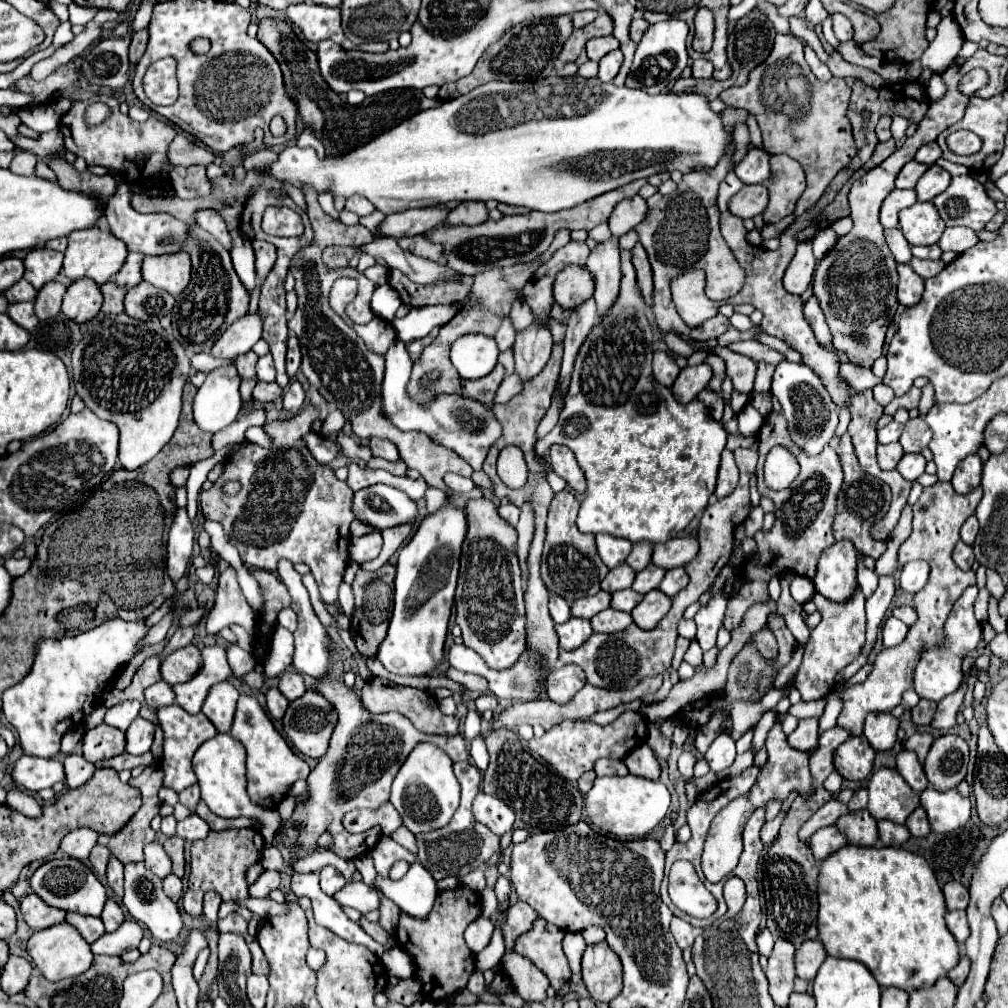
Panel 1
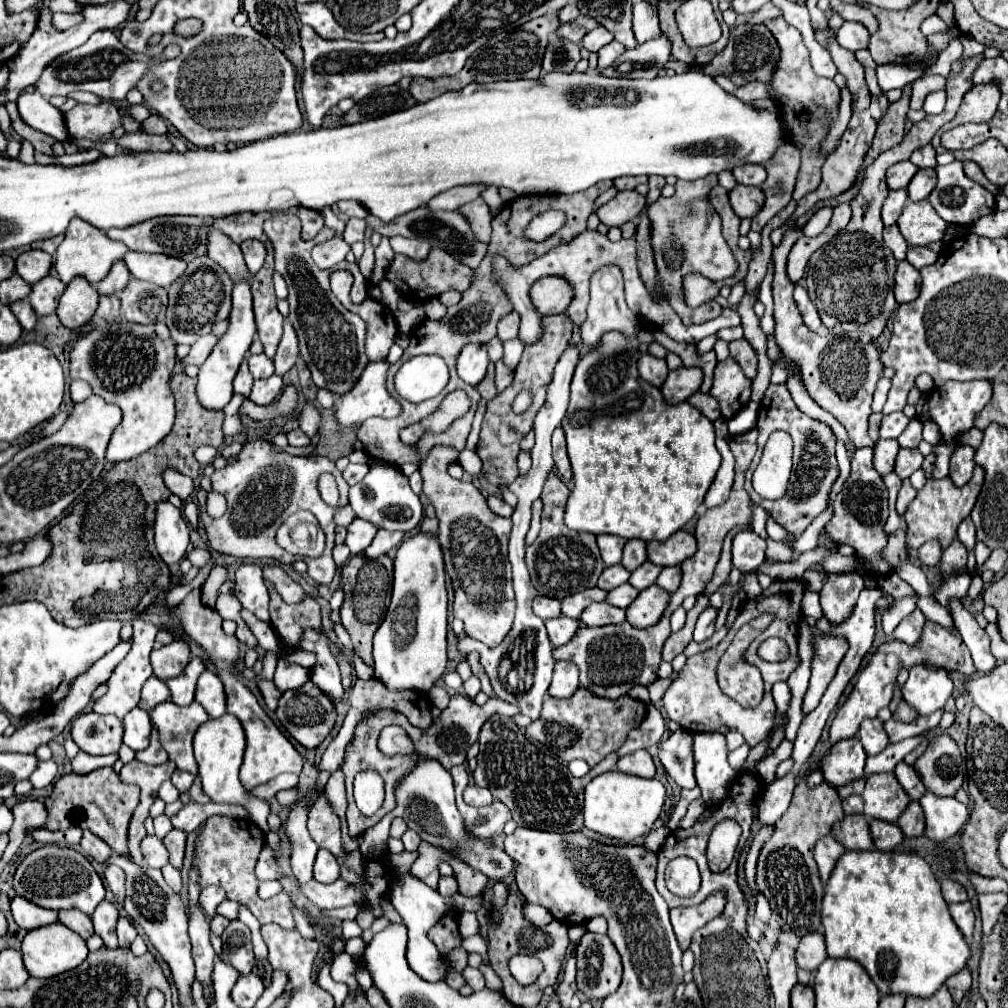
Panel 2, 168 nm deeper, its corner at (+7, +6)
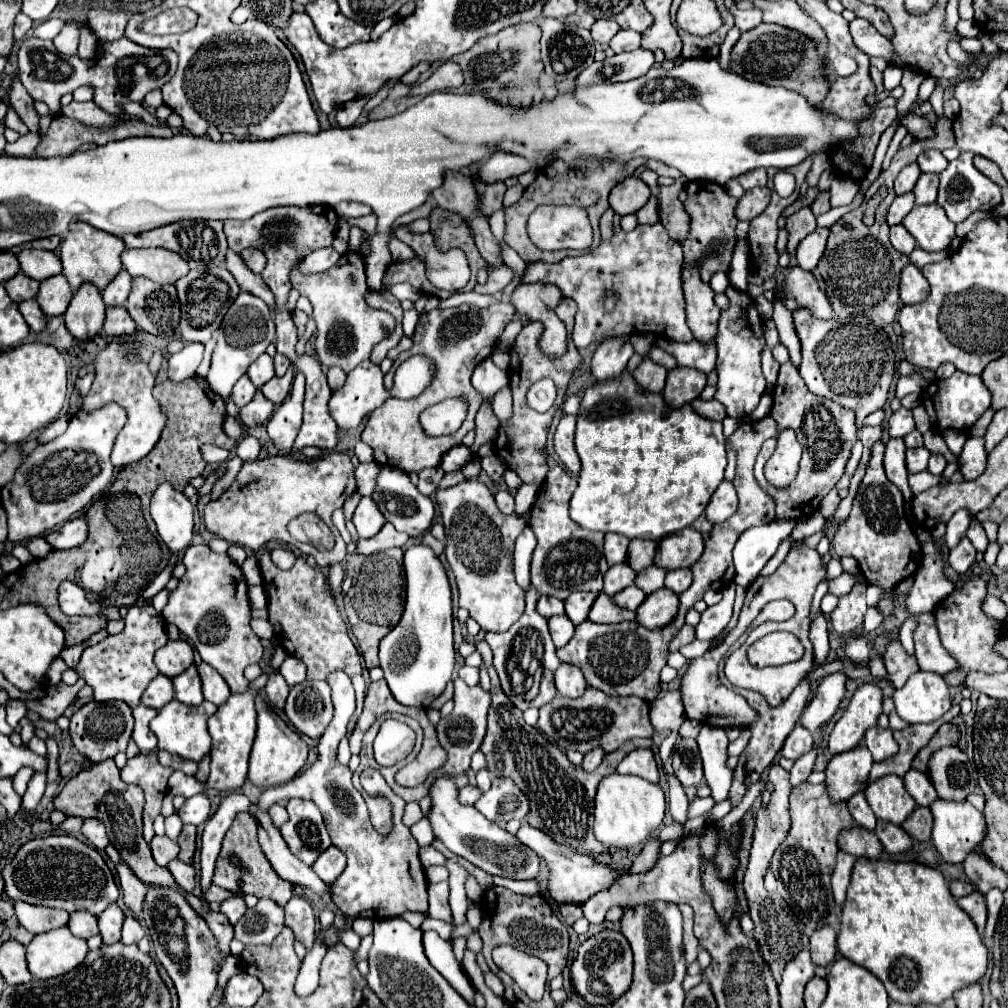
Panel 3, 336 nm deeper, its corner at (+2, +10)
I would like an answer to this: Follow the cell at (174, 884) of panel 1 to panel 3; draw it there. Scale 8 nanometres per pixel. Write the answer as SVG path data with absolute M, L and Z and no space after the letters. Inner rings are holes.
M172 860L166 868L170 870L170 874L174 876L174 880L176 880L176 884L180 888L184 888L186 892L192 892L192 888L194 888L194 876L196 876L192 864L184 864L182 860Z

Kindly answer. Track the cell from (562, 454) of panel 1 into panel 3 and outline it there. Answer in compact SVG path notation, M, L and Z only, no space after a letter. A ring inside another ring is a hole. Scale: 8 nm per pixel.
M562 416L554 434L554 450L560 456L564 468L570 470L572 474L578 474L580 460L574 450L574 426L576 426L576 416Z

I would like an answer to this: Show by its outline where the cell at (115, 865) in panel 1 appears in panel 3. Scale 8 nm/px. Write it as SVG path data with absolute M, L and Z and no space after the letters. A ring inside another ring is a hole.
M120 862L116 866L116 872L118 872L118 878L120 878L120 886L122 886L122 892L124 892L124 904L134 912L138 914L140 908L142 908L142 900L144 900L144 884L140 882L140 878L124 864Z

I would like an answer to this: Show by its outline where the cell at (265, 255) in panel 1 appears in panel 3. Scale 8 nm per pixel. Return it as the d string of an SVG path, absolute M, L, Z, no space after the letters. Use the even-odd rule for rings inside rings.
M246 248L244 252L240 252L240 256L244 258L244 262L246 262L256 274L260 274L260 272L264 270L264 266L266 266L266 256L264 256L264 252L258 250L258 248Z

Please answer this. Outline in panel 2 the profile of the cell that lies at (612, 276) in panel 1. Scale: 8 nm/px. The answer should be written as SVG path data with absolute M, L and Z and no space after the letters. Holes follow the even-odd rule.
M605 266L605 268L597 270L591 276L591 302L589 302L589 308L587 308L587 320L581 326L583 344L591 350L591 348L597 348L601 344L601 338L603 338L605 332L617 330L617 332L623 332L625 336L637 336L637 328L639 328L637 318L625 304L621 270L617 266Z

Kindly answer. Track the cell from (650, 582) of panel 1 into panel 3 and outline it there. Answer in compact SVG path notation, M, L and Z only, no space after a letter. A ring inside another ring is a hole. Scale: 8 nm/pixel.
M652 564L652 566L644 568L644 572L638 572L634 584L638 588L642 588L646 594L652 594L652 592L664 588L664 576L666 576L666 570Z

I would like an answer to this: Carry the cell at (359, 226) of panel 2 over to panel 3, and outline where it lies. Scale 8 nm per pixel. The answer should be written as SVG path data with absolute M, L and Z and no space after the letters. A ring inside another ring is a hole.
M396 236L390 238L388 250L390 250L390 254L392 254L394 260L410 260L410 258L416 258L416 254L408 246L404 246Z

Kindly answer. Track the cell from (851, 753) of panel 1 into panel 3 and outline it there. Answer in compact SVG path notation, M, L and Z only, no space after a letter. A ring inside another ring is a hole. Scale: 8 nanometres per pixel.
M866 746L834 754L826 766L826 786L832 800L848 800L854 792L864 790L872 762Z

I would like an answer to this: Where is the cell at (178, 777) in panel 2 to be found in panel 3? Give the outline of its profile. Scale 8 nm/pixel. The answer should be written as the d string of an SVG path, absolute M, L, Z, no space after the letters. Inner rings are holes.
M172 756L172 764L170 764L174 770L182 770L184 774L188 776L194 776L196 770L198 770L198 764L192 762L192 760L180 760L178 756Z

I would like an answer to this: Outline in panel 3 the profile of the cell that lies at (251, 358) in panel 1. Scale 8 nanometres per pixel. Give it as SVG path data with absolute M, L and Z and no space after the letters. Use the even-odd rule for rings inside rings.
M244 374L244 376L236 382L236 386L234 386L234 390L232 390L232 400L236 402L238 408L242 408L242 406L246 406L246 404L254 398L256 390L258 390L258 388L252 384L252 380Z

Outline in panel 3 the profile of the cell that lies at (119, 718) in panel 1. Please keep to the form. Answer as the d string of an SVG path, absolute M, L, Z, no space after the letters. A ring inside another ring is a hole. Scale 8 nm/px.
M140 604L132 606L124 618L126 626L124 632L118 636L108 636L96 646L90 646L82 652L82 660L76 666L76 672L86 678L86 684L94 688L94 700L96 702L110 702L110 700L122 700L130 708L136 708L140 704L140 696L144 694L146 686L152 682L152 678L158 674L158 668L154 664L154 652L168 642L162 614L158 614L152 606Z

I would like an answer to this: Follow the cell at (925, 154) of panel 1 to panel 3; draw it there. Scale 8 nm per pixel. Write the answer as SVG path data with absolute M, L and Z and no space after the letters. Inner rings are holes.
M926 150L918 156L918 166L922 172L940 174L948 166L948 160L942 156L940 150Z

